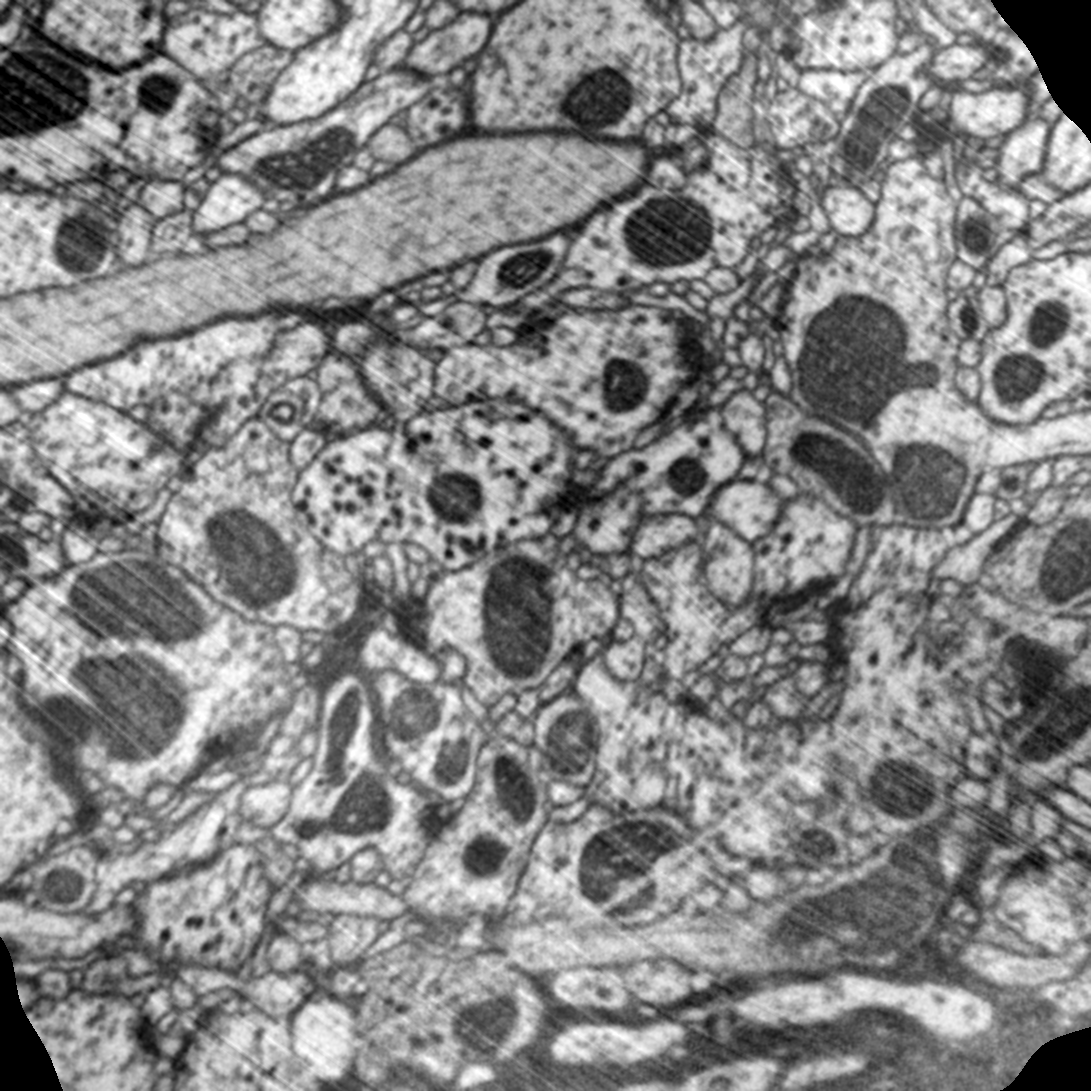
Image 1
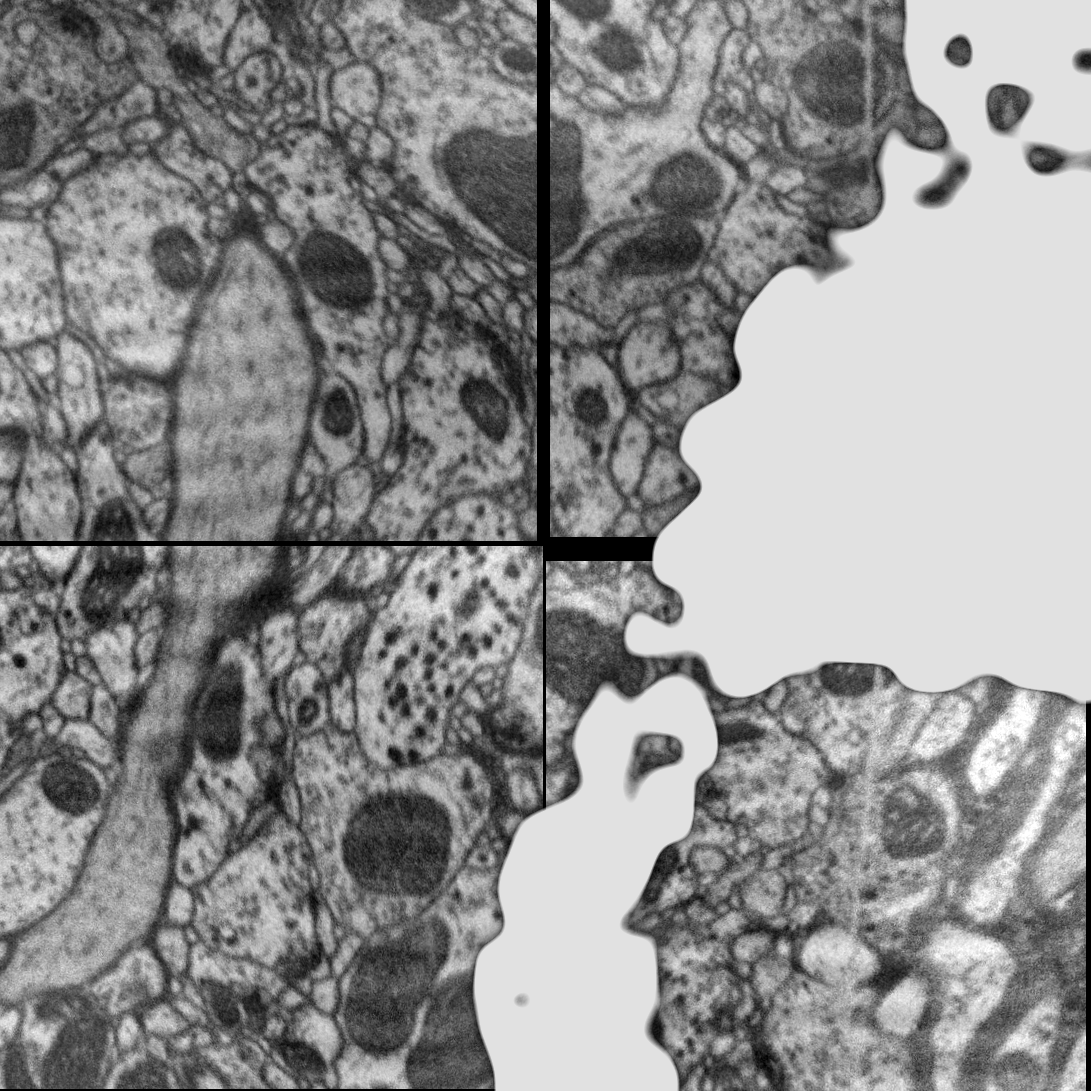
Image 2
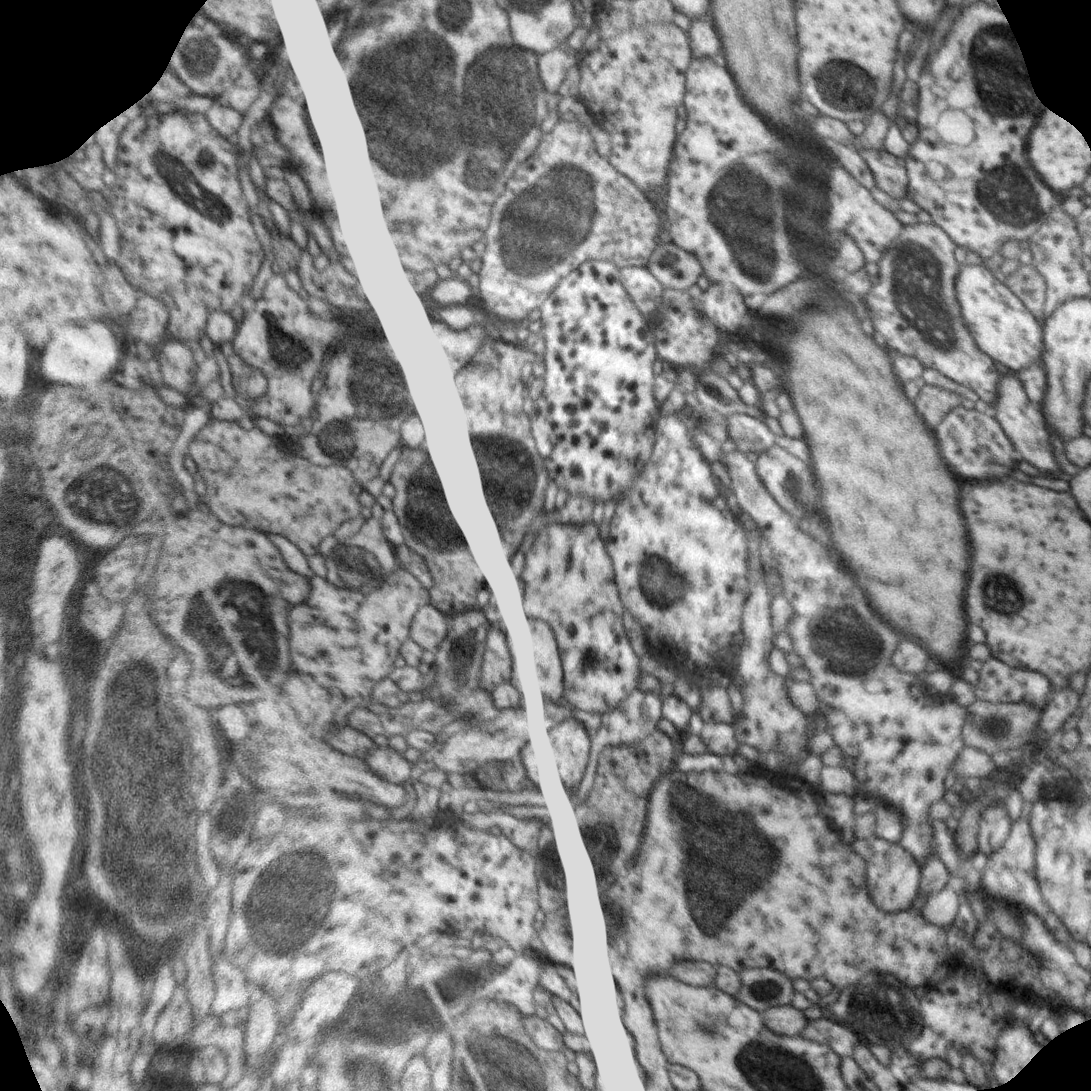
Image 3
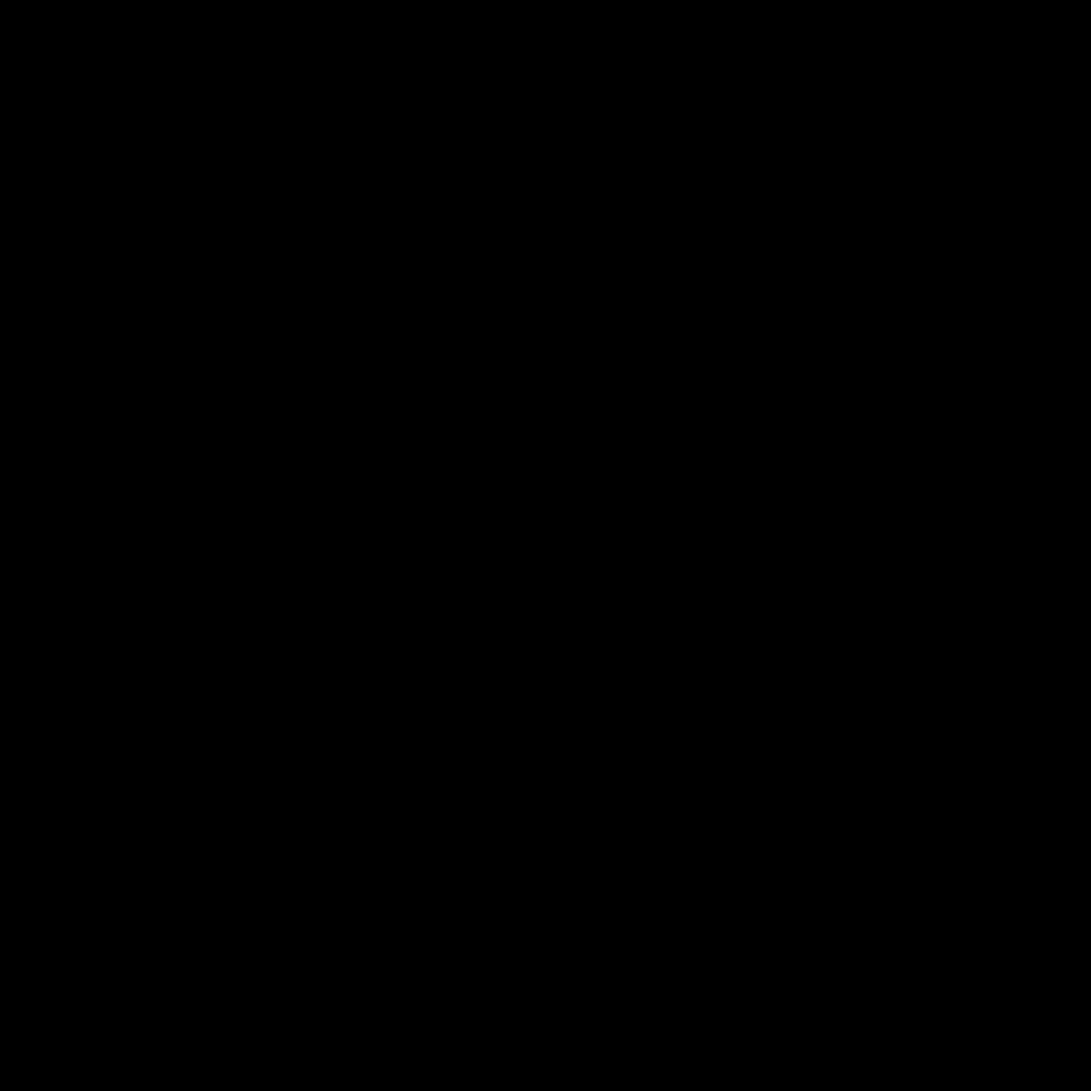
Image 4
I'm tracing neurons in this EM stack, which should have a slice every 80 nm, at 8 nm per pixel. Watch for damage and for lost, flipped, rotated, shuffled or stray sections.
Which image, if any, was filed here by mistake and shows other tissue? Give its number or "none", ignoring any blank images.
none

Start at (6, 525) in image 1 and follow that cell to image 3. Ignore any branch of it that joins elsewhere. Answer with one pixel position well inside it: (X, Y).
(541, 18)

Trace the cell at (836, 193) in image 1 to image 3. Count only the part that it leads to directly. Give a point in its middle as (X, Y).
(892, 878)

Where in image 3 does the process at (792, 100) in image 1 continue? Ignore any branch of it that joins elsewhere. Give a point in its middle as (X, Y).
(994, 825)

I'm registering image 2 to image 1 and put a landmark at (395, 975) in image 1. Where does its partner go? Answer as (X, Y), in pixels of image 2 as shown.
(818, 872)

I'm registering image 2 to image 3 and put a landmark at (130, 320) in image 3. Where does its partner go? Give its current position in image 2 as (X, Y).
(781, 957)

